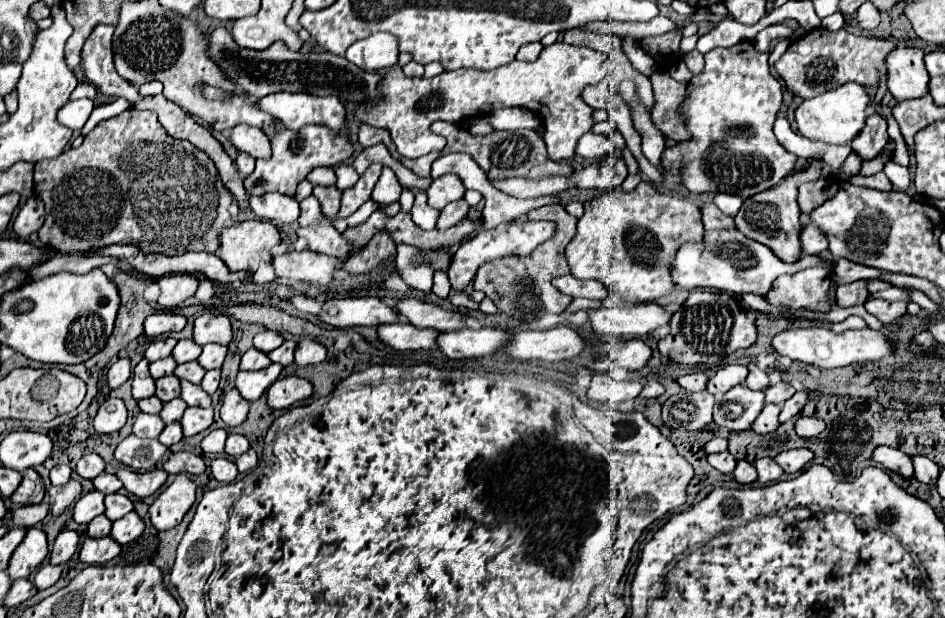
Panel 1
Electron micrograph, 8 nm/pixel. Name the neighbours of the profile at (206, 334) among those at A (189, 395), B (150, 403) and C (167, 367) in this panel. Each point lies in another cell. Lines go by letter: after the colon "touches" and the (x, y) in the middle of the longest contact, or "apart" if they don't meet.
A: apart
B: apart
C: apart

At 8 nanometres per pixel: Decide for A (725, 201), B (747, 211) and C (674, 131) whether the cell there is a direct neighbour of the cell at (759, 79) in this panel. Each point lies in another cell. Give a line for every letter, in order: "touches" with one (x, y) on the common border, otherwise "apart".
A: touches (728, 193)
B: touches (770, 187)
C: touches (683, 118)

